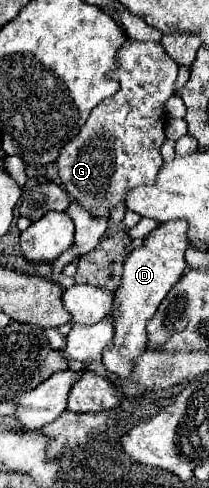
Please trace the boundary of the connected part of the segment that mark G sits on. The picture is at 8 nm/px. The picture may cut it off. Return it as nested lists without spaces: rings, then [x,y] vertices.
[[[127,39],[117,53],[117,67],[109,71],[109,77],[121,83],[119,91],[91,109],[79,135],[61,149],[61,155],[57,159],[63,189],[71,199],[79,201],[93,215],[109,215],[111,209],[125,203],[129,189],[155,181],[155,175],[161,167],[159,147],[165,141],[165,103],[173,95],[177,63],[169,59],[159,43],[141,43]]]

